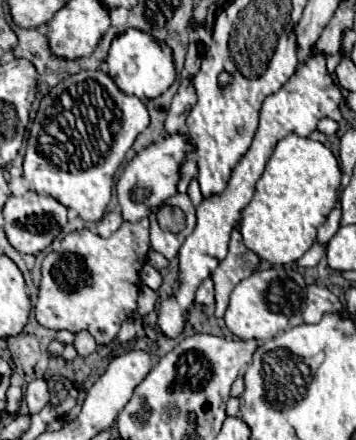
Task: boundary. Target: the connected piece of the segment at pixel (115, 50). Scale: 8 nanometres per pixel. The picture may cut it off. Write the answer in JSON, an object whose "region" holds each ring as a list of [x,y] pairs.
{"region":[[[127,29],[123,35],[115,37],[107,55],[109,75],[115,85],[125,95],[135,95],[139,99],[153,99],[167,91],[175,81],[175,67],[171,59],[171,49],[165,43],[155,41],[151,35],[139,29]]]}

